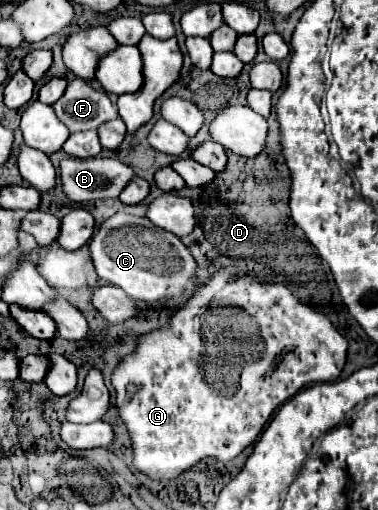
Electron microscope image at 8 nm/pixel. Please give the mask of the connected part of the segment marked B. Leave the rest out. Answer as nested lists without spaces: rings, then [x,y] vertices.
[[[67,157],[61,161],[61,181],[63,181],[63,191],[71,201],[95,201],[95,199],[109,199],[109,197],[119,197],[121,191],[133,181],[135,171],[119,161],[119,159],[77,159],[77,157]]]

